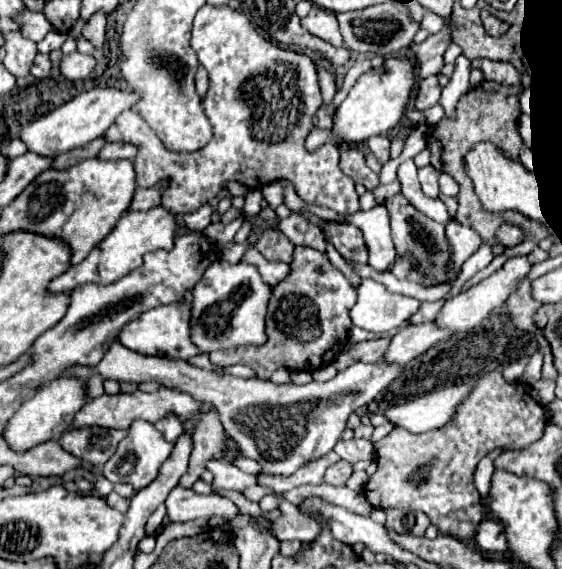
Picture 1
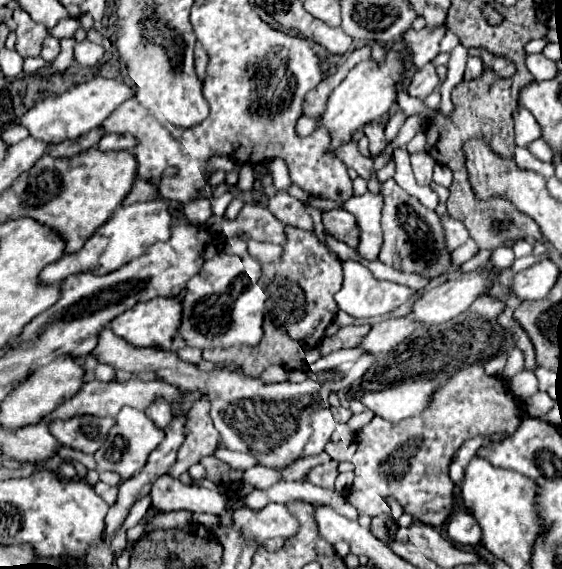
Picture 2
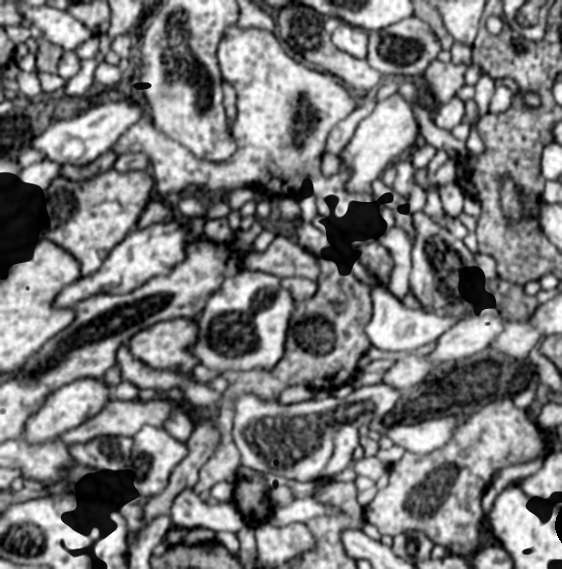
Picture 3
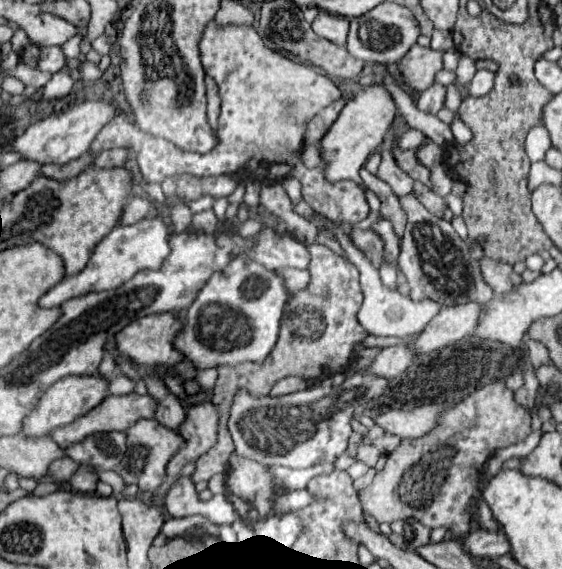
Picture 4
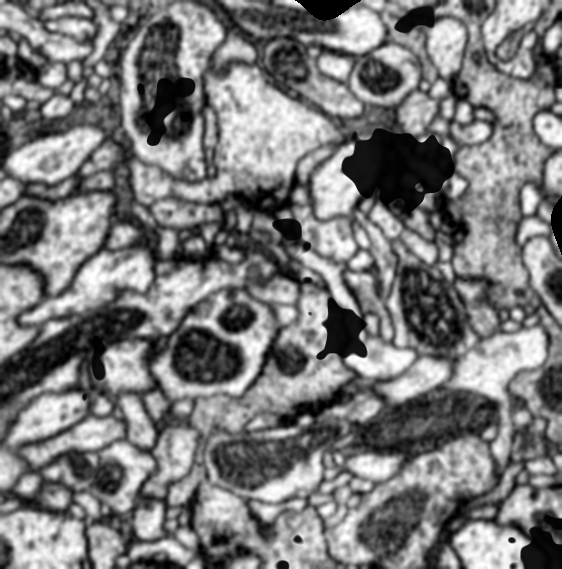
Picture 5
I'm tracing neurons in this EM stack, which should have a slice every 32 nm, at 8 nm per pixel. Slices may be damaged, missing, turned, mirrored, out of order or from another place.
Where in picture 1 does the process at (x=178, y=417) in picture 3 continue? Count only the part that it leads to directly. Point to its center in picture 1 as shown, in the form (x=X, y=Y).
(x=171, y=429)

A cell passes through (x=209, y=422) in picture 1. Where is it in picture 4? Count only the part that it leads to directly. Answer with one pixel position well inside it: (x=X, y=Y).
(x=320, y=328)

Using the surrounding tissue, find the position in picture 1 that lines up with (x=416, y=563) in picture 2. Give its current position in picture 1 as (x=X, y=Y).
(x=433, y=558)

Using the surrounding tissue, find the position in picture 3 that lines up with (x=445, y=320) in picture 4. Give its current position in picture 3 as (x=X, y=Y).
(x=454, y=336)

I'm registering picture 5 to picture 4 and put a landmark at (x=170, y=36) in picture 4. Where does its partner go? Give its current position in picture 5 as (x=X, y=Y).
(x=173, y=62)

